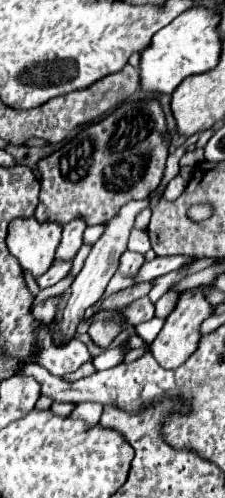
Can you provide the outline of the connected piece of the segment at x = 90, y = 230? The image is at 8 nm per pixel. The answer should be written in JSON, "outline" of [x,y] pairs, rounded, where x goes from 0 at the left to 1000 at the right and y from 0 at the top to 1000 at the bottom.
{"outline":[[[400,452],[400,456],[382,456],[382,464],[373,464],[373,488],[427,488],[436,480],[444,480],[444,472],[462,468],[462,460],[471,460],[471,452]]]}

